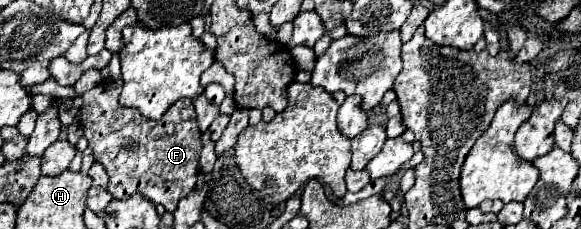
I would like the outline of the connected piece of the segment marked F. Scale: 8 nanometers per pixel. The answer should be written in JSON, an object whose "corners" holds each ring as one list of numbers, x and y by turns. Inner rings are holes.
{"corners":[[122,80,100,82,82,94,82,108,78,116,88,146,94,150,96,162,100,162,110,176,108,192,116,200,142,194,154,204,162,204,168,212,174,212,178,200,192,192,198,176,196,166,202,142,198,140,200,130,192,100,174,102,160,120,148,120,138,110,122,108,118,104,120,90]]}

